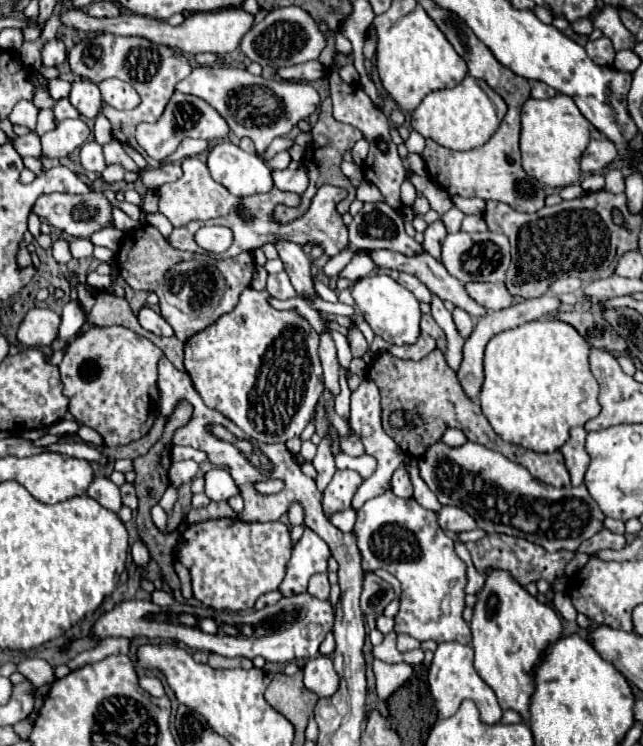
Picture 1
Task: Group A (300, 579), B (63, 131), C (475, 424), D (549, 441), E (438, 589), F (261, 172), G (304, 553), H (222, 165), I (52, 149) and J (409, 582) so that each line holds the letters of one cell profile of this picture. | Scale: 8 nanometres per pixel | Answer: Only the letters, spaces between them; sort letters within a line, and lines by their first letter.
A G
B I
C
D
E J
F H

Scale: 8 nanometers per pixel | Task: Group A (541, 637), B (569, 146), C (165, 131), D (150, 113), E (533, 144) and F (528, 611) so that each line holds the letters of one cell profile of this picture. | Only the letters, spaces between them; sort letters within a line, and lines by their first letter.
A F
B E
C
D

